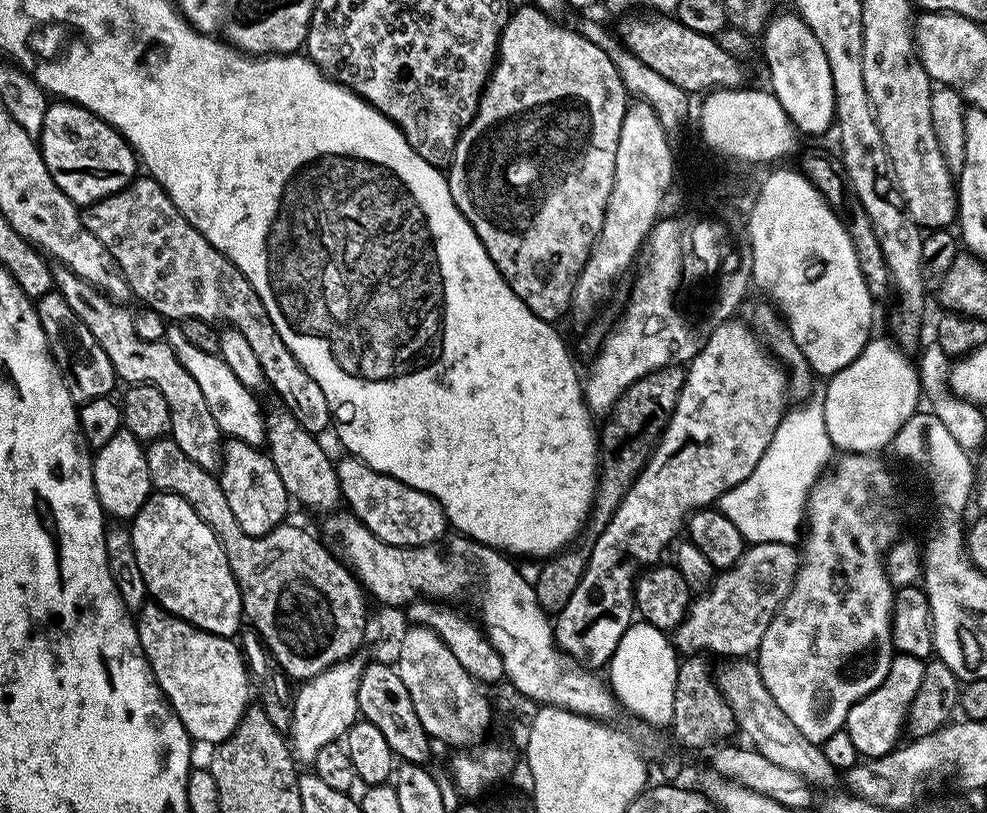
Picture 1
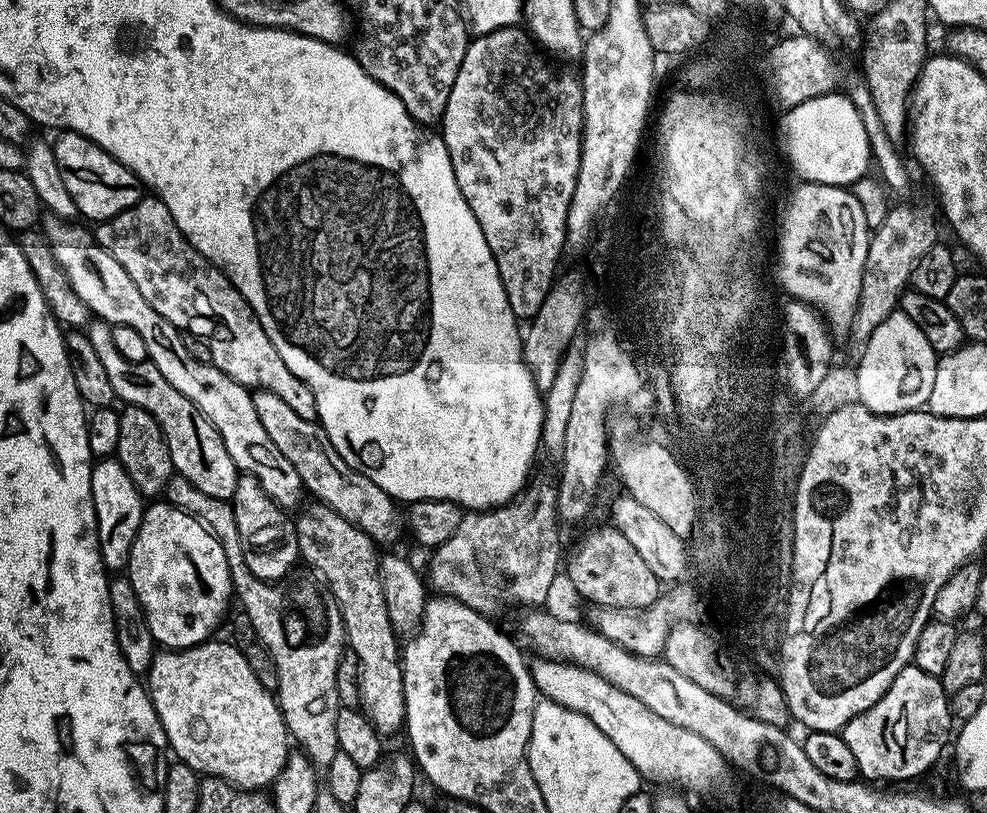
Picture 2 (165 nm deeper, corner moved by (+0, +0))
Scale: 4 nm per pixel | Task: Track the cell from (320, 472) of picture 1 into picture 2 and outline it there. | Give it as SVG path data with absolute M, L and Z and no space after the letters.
M312 502L295 521L300 560L321 572L316 574L326 581L340 607L347 647L357 654L359 707L381 737L388 738L391 732L405 727L404 670L400 667L402 648L398 640L396 644L398 633L390 622L382 592L378 545L354 522L346 522L342 514L319 502Z

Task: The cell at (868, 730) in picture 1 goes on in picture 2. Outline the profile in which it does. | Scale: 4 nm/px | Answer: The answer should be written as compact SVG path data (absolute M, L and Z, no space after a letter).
M909 662L899 674L890 682L886 694L874 702L862 714L858 714L842 730L846 746L854 754L856 771L865 781L880 782L876 780L912 780L923 772L928 772L936 764L936 759L944 752L944 747L949 747L950 737L953 735L954 717L950 707L949 693L944 691L938 676L926 674L915 664Z

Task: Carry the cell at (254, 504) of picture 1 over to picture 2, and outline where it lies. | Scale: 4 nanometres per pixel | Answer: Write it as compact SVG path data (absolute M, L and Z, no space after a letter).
M237 475L236 489L230 503L234 510L234 522L238 522L244 565L248 567L250 574L254 574L259 580L283 581L289 575L287 572L300 560L295 519L276 504L274 498L266 494L266 490L262 490L256 476Z

